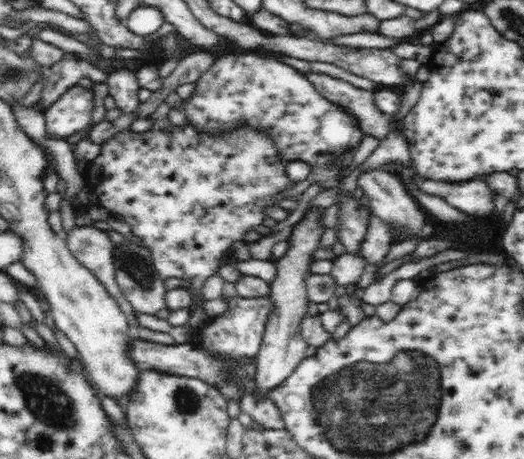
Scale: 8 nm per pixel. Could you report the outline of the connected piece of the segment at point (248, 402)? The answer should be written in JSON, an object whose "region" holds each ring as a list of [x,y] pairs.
{"region":[[[251,392],[243,395],[243,399],[239,403],[241,411],[248,413],[264,429],[286,429],[283,416],[281,416],[277,404],[271,398],[257,401]]]}

